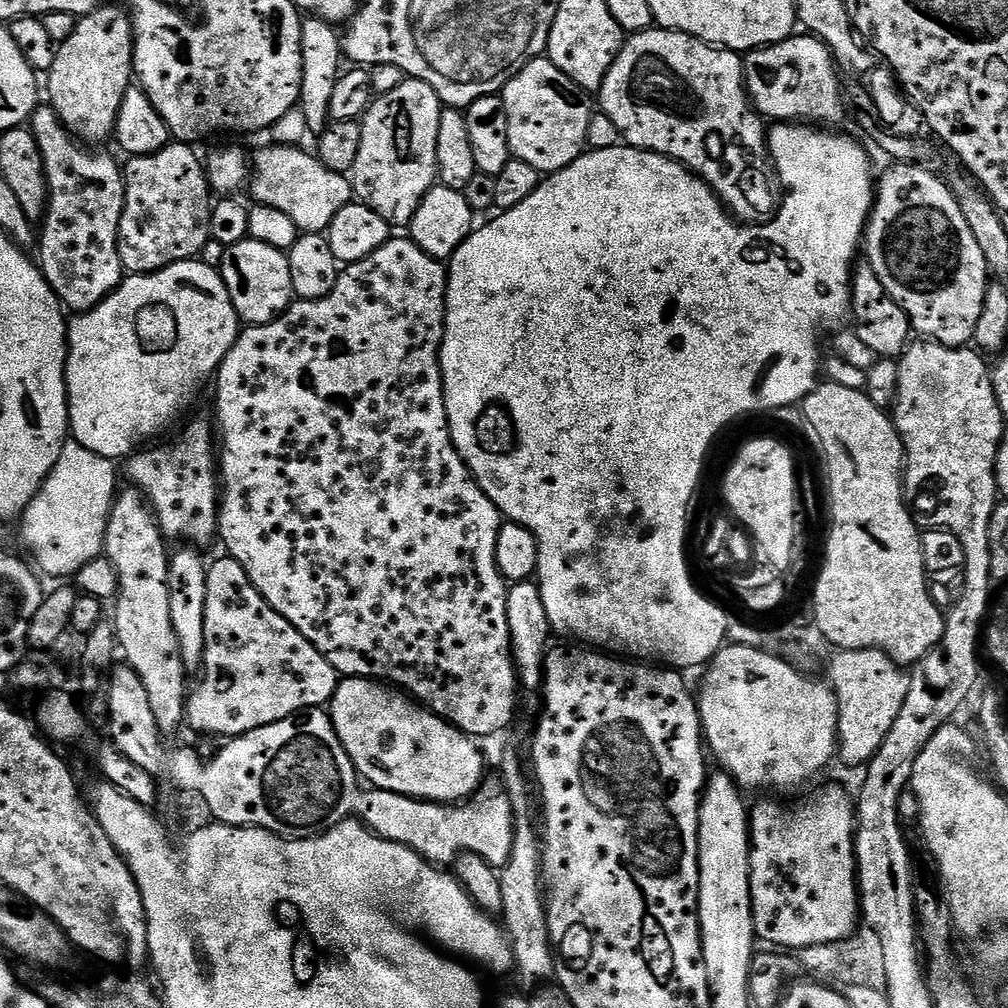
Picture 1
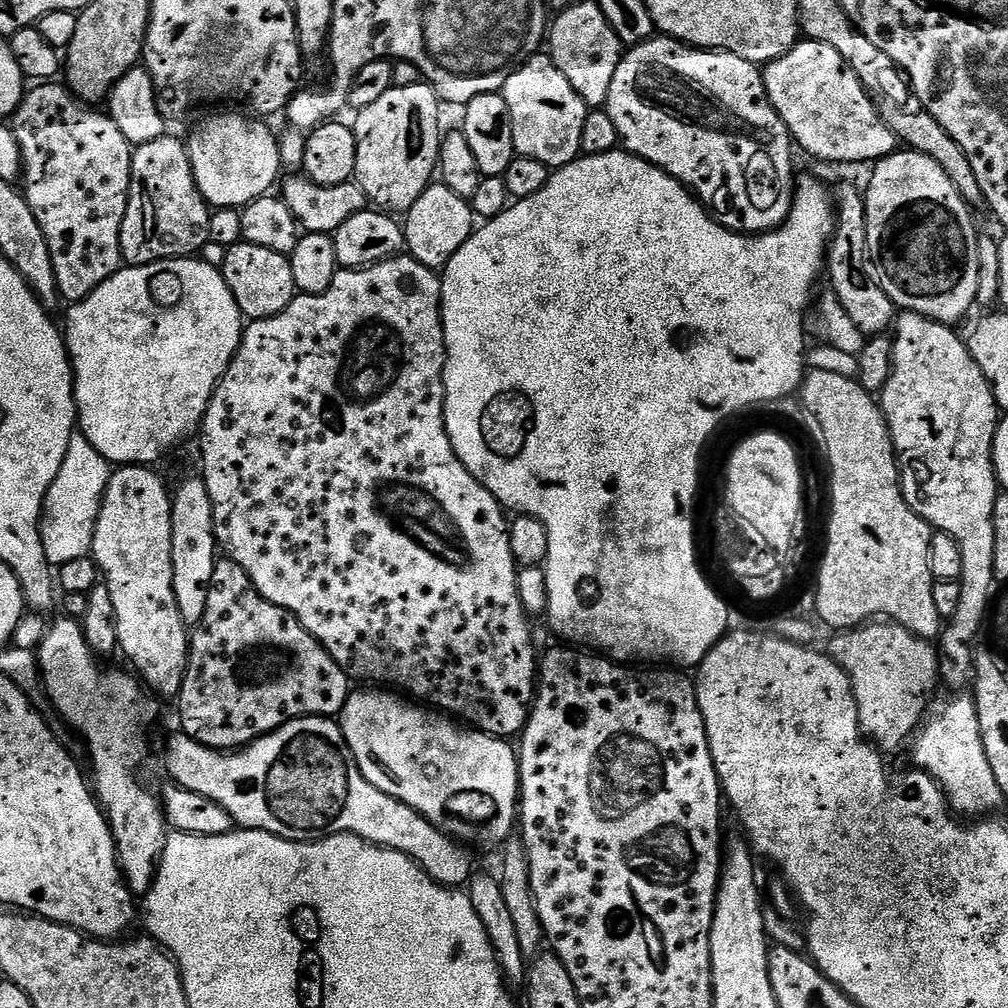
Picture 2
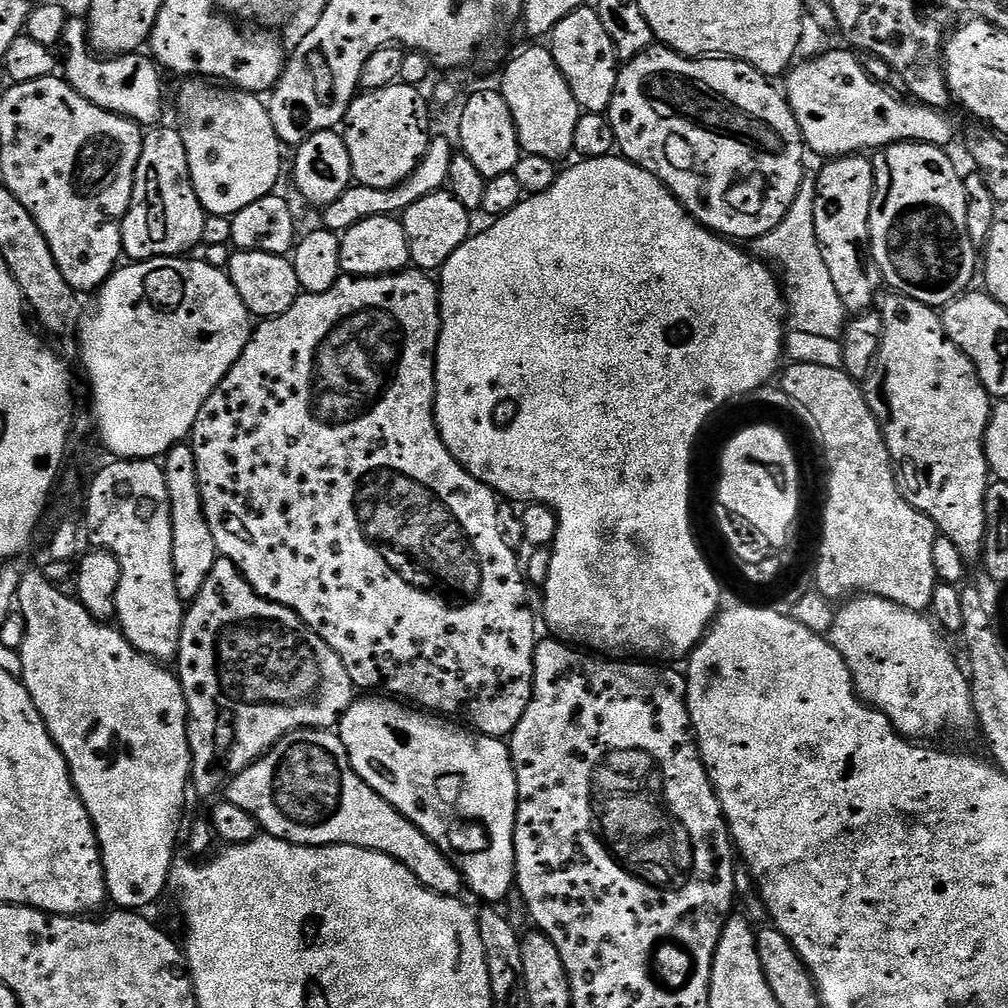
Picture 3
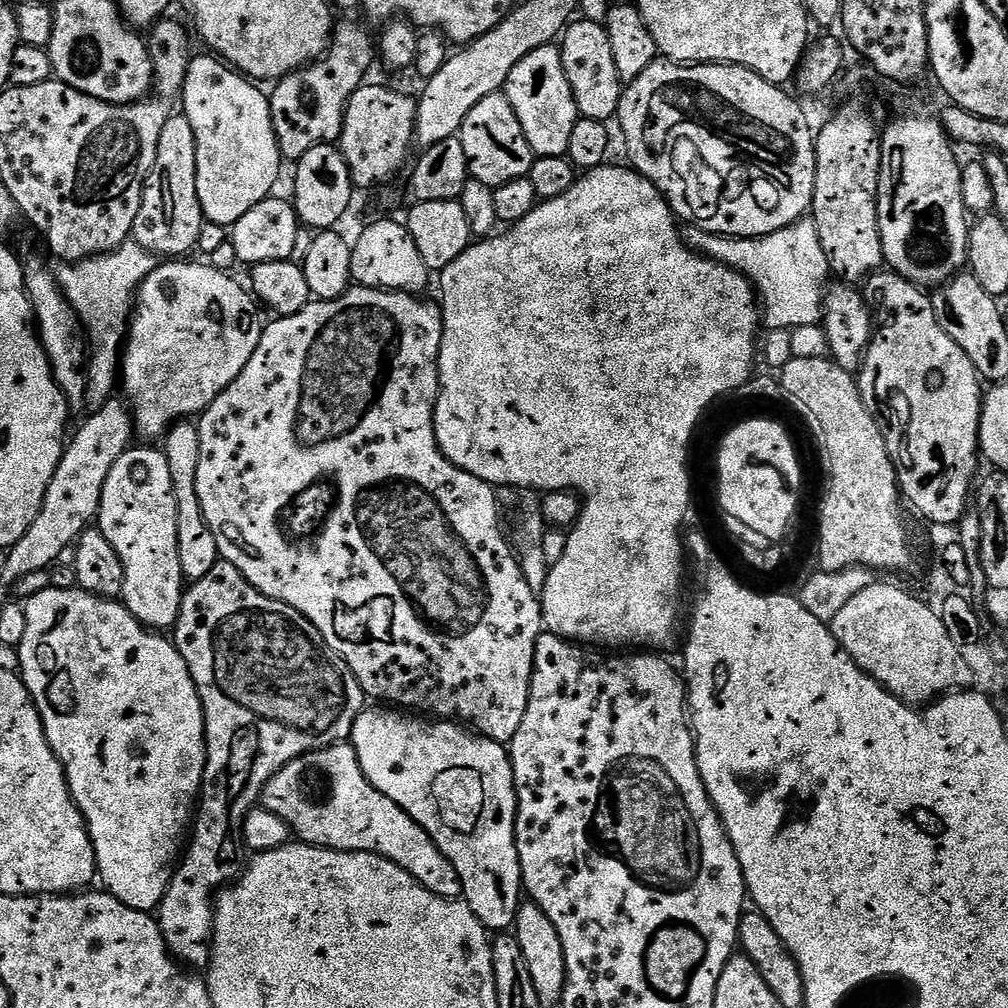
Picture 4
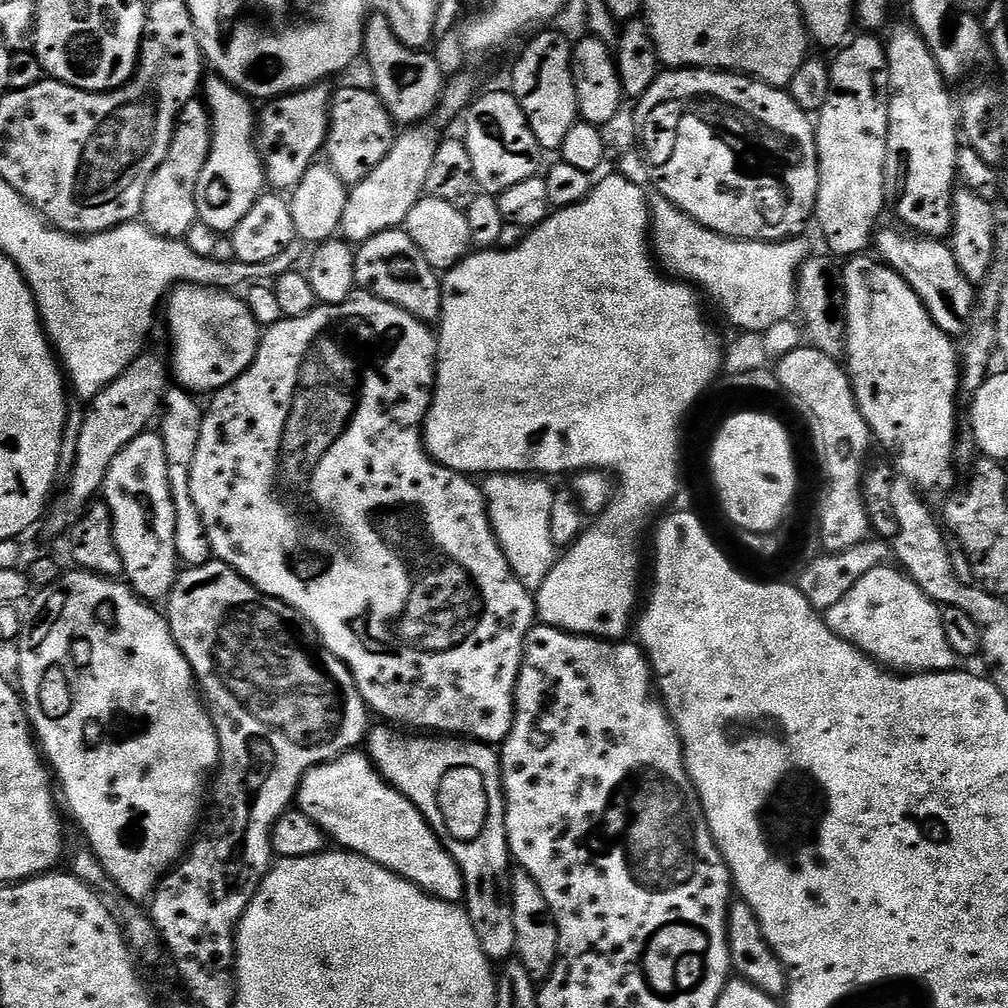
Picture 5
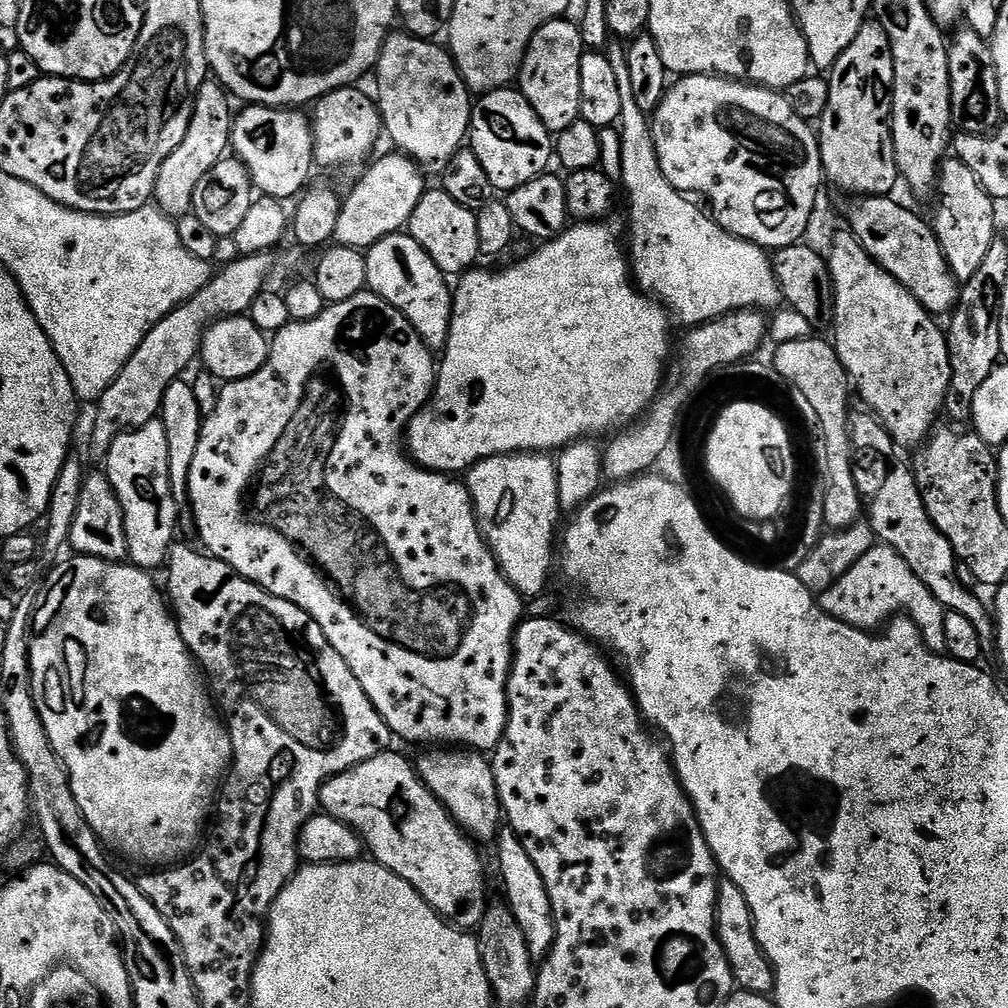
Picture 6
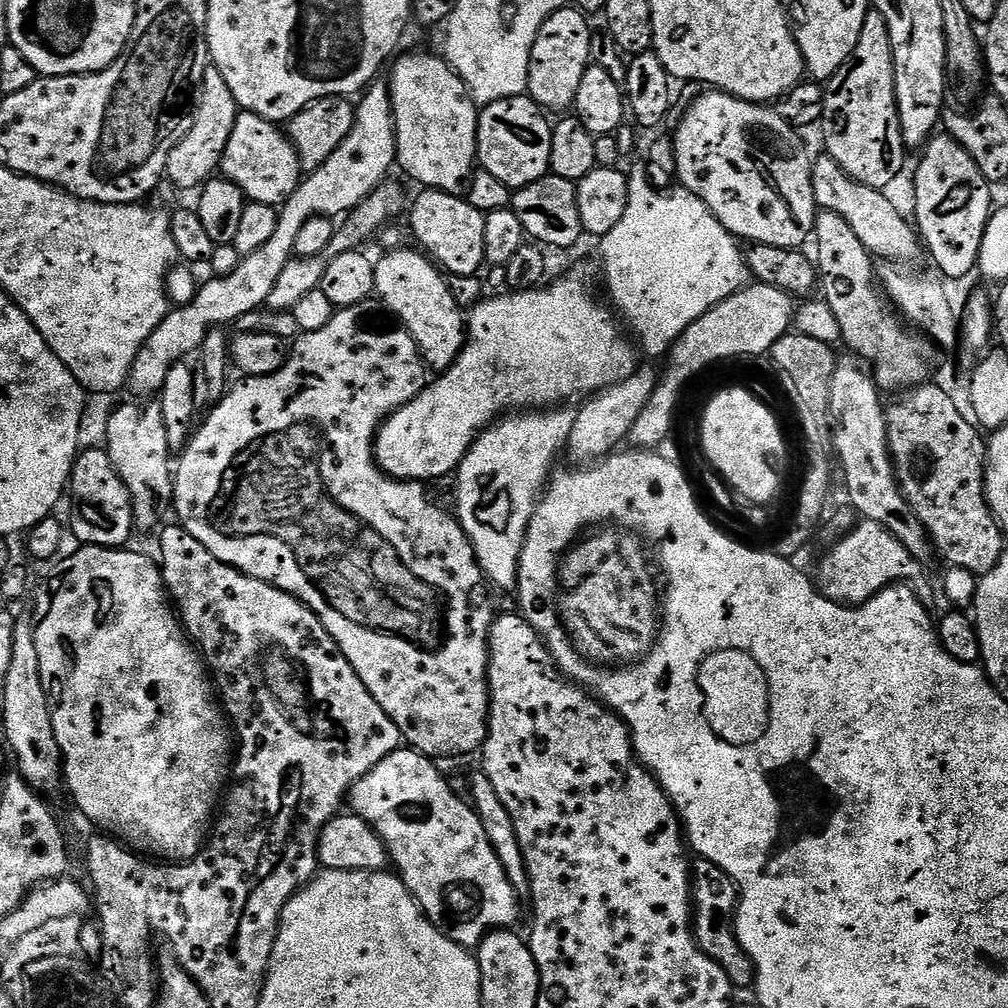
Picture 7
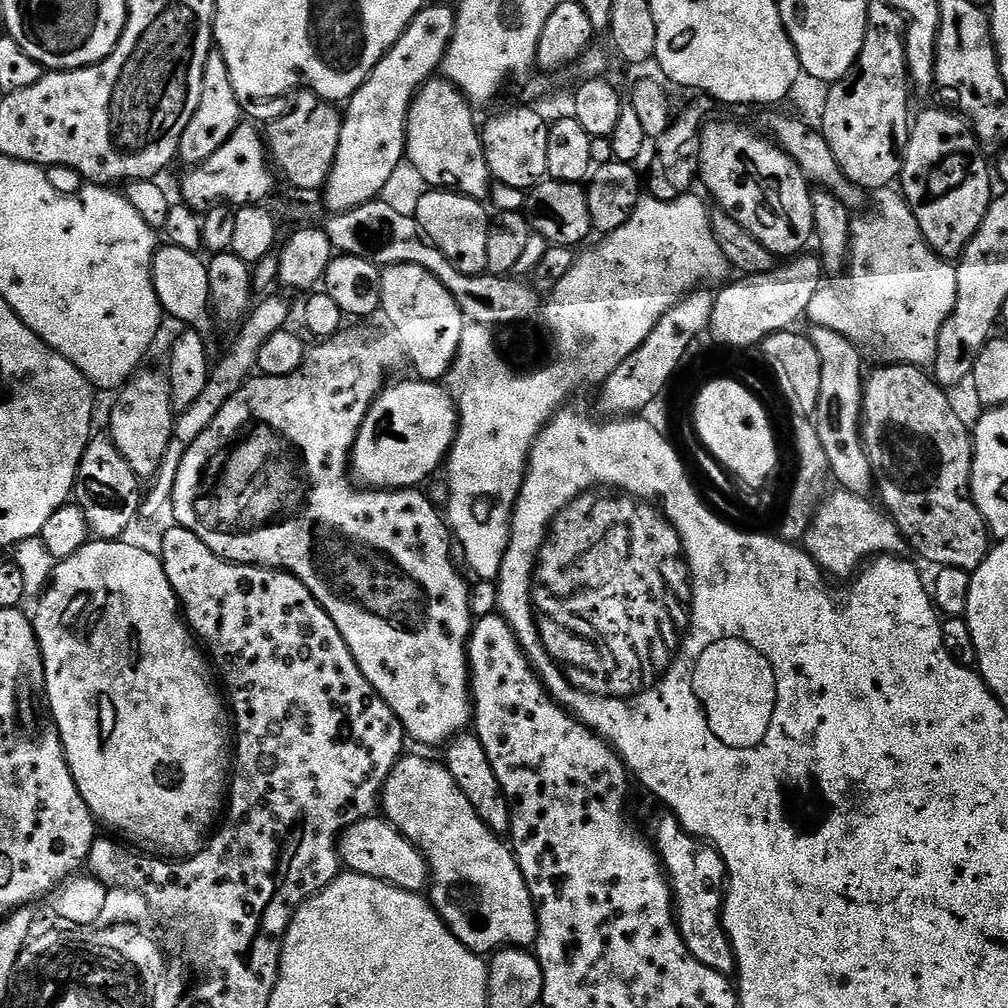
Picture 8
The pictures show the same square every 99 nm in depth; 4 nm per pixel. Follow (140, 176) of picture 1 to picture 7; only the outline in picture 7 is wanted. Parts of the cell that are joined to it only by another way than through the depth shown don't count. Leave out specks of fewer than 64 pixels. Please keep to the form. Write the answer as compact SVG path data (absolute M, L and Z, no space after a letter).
M209 66L204 72L204 81L200 84L200 91L196 94L196 107L192 114L192 125L186 134L186 138L182 138L182 142L178 142L178 146L174 146L174 150L170 150L170 158L166 169L167 179L172 179L180 188L195 188L208 183L217 175L220 159L226 150L226 142L230 138L230 130L234 130L234 122L238 115L238 105L234 98L234 90L230 90L230 86L226 86L226 78L222 78L222 74L214 66Z

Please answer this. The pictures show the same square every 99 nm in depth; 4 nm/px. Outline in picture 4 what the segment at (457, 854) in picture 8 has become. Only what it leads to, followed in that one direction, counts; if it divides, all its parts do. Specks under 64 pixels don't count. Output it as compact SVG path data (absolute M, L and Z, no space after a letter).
M341 742L328 748L316 748L282 766L282 770L273 774L263 790L262 807L278 814L282 822L289 824L297 841L312 844L315 848L333 848L339 852L372 852L375 856L393 860L436 896L454 900L461 895L460 879L454 866L441 854L430 834L426 834L426 830L422 830L422 826L418 826L418 822L414 822L406 810L386 798L386 794L379 792L364 777L351 743Z

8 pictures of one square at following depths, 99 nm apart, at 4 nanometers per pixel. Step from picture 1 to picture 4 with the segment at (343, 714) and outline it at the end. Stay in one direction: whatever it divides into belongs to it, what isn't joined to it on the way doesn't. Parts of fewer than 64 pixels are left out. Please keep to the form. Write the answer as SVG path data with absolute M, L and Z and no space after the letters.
M388 706L365 707L354 722L350 743L364 777L386 794L386 798L406 810L454 866L460 879L462 899L474 910L480 925L492 934L511 929L522 903L522 881L516 849L516 783L509 749L501 741L488 740L459 723L417 718Z

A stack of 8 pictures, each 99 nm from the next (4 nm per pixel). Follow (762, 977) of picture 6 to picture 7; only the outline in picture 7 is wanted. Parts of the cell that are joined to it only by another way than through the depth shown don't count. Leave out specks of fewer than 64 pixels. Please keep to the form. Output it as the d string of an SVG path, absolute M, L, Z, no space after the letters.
M697 859L692 869L692 899L694 935L702 954L726 970L726 978L730 978L733 989L751 989L756 982L756 967L736 937L736 909L740 903L740 890L736 883L730 874L726 874L726 870L722 870L722 866L709 860Z

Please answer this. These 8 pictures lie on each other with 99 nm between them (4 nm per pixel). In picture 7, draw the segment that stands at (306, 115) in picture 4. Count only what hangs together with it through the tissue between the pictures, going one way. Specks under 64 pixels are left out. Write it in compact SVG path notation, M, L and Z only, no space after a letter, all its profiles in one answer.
M245 111L237 115L234 130L230 130L219 171L223 179L236 184L251 203L273 206L286 203L302 179L300 159L281 125Z

